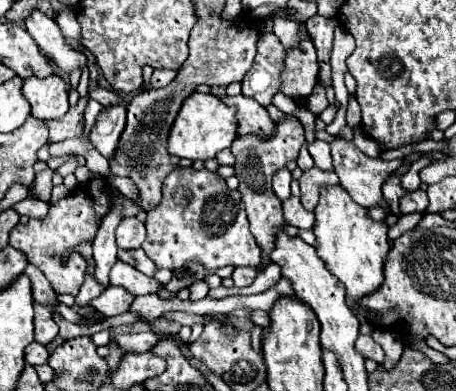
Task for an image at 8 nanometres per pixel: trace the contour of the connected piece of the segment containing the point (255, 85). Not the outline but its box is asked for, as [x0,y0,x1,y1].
[241,32,285,106]

